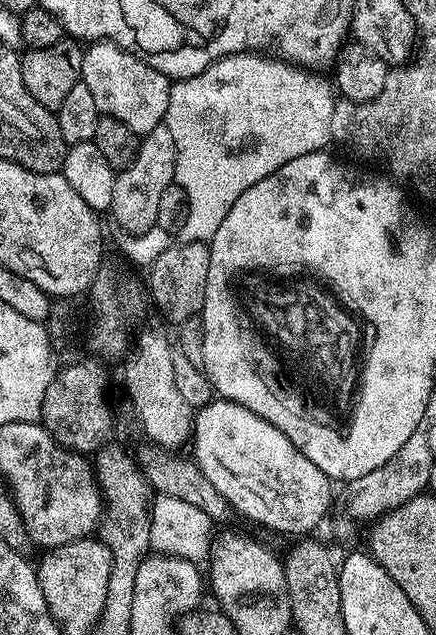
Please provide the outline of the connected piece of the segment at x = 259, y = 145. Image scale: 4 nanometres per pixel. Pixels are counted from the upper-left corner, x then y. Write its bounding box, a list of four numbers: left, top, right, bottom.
[165,54,337,242]

